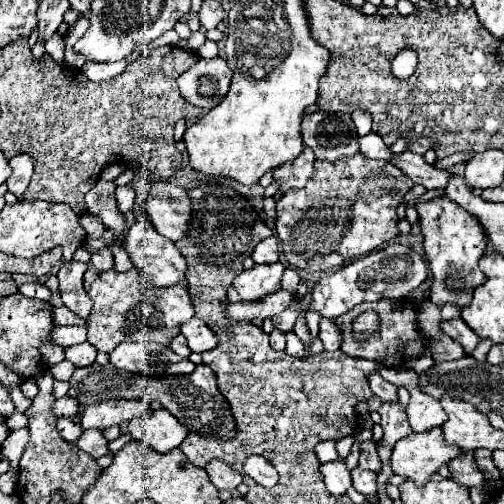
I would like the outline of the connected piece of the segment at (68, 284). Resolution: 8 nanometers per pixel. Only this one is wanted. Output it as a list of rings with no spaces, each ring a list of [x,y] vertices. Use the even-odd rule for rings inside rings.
[[[65,262],[57,272],[63,304],[81,318],[87,318],[93,308],[93,302],[83,288],[83,274],[87,266],[87,262]]]

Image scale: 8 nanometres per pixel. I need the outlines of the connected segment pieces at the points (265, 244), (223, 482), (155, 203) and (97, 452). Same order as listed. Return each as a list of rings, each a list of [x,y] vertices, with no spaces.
[[[269,236],[269,238],[261,240],[261,242],[255,246],[251,258],[255,260],[255,264],[271,264],[271,262],[277,262],[277,258],[279,258],[277,238],[275,238],[275,236]]]
[[[211,460],[207,466],[205,466],[205,472],[209,474],[211,482],[219,488],[219,490],[235,490],[243,478],[237,470],[233,470],[229,464],[221,462],[221,460]]]
[[[149,196],[143,202],[145,212],[155,224],[155,230],[169,240],[181,240],[191,224],[189,198],[157,198]]]
[[[89,430],[89,432],[83,432],[81,438],[77,440],[77,446],[91,454],[93,458],[101,458],[109,452],[109,446],[107,446],[107,440],[103,438],[103,432],[101,430]]]

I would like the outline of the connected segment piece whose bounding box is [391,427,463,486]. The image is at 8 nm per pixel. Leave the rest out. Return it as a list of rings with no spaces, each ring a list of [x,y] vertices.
[[[435,427],[423,434],[409,434],[405,438],[401,438],[395,448],[393,448],[393,458],[391,458],[391,468],[393,468],[393,474],[401,474],[401,476],[407,476],[409,480],[413,480],[415,484],[421,484],[425,486],[431,476],[443,466],[443,464],[449,464],[455,456],[459,456],[463,450],[457,448],[457,446],[449,446],[445,444],[443,440],[443,431],[441,427]]]

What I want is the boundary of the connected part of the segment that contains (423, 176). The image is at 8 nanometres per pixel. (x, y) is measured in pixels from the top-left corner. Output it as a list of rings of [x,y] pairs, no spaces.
[[[403,152],[399,156],[395,156],[393,164],[397,164],[397,168],[401,168],[415,184],[425,186],[427,190],[439,190],[445,188],[451,180],[451,172],[447,170],[437,170],[435,166],[427,164],[423,160],[423,156],[419,154],[411,154],[411,152]]]

